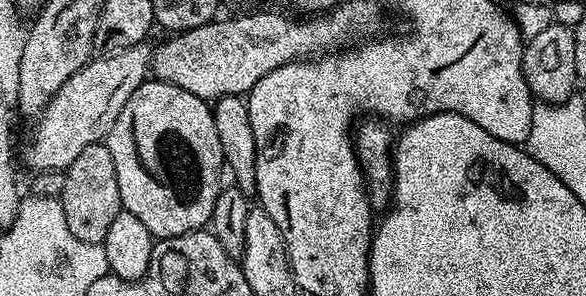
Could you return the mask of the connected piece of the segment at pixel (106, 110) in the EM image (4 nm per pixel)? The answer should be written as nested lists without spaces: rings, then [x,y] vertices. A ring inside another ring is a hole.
[[[143,42],[121,48],[120,51],[109,53],[102,58],[106,60],[91,59],[89,64],[76,70],[76,74],[72,74],[72,78],[68,78],[68,82],[64,82],[64,86],[60,86],[60,90],[37,117],[38,125],[35,126],[34,133],[30,136],[30,145],[26,148],[26,160],[31,164],[31,169],[60,168],[64,170],[79,156],[80,150],[84,150],[84,146],[99,143],[109,133],[116,109],[123,108],[130,95],[147,79],[152,55],[151,45],[148,45],[149,43]]]

